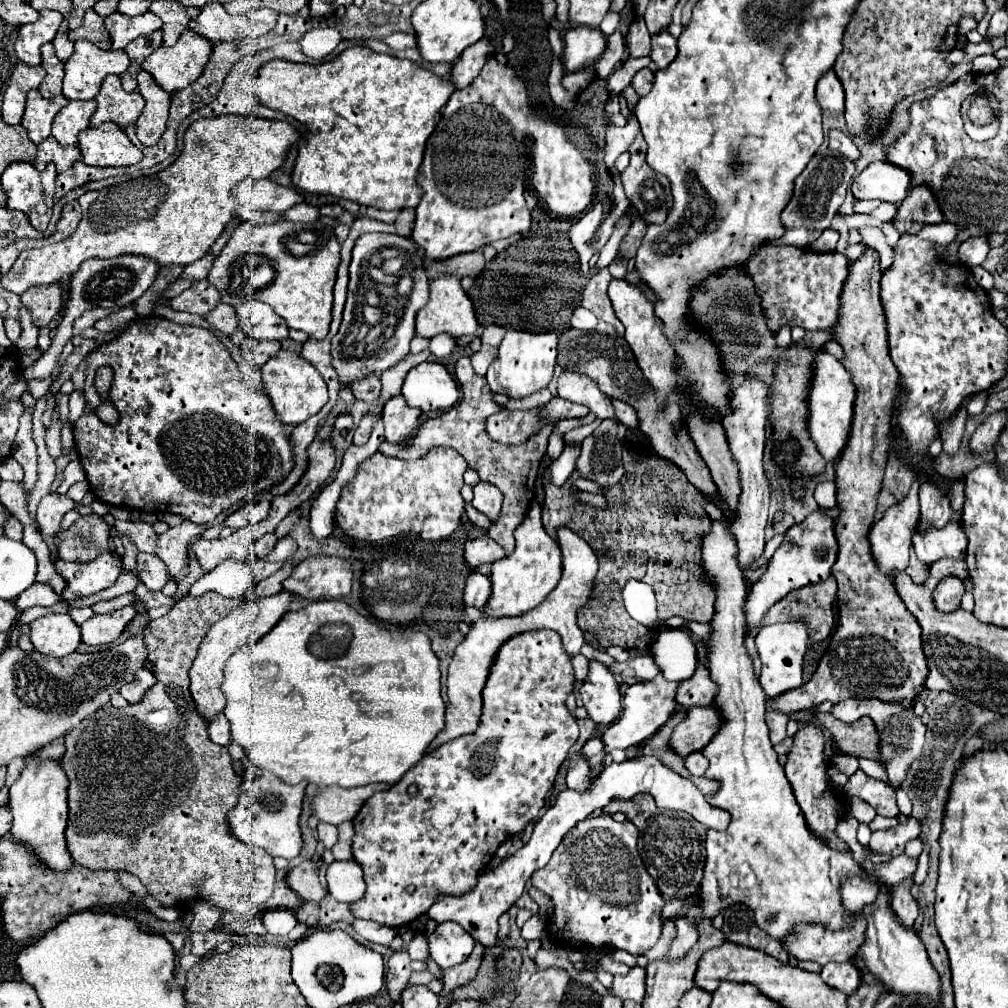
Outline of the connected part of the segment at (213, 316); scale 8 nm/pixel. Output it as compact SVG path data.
M220 303L214 311L210 311L210 313L206 315L206 321L208 321L214 329L222 331L226 337L232 337L232 335L238 331L236 311L234 311L230 305L226 305L226 303Z

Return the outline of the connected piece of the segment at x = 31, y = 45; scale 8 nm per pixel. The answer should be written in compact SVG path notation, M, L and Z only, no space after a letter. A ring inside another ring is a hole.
M40 11L40 19L18 29L16 39L16 57L26 65L40 65L40 47L54 39L62 23L62 13L58 11Z

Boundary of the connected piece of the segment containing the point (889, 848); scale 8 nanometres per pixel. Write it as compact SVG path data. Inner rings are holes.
M908 819L904 825L898 825L888 831L874 831L872 839L868 843L870 851L878 855L886 855L890 859L904 853L904 847L908 841L916 839L920 835L920 823L916 819Z

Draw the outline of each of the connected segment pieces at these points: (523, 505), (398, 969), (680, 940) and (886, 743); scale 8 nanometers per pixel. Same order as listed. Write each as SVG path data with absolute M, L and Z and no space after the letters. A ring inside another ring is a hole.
M468 357L458 359L458 363L456 363L456 381L458 381L460 391L462 391L462 399L460 399L458 405L454 405L450 411L422 423L418 433L412 439L408 439L404 445L382 443L378 451L384 453L384 455L390 455L390 457L398 457L398 459L416 459L416 457L422 457L430 447L442 445L442 447L452 447L460 455L464 455L468 465L478 471L482 481L498 485L498 489L504 493L502 513L492 523L488 535L504 549L506 555L512 555L514 547L516 547L514 531L524 521L524 517L528 513L528 507L530 507L530 503L534 499L536 479L538 479L538 473L540 473L542 459L546 455L548 437L552 433L554 423L560 421L560 419L566 419L566 417L584 417L584 415L588 415L588 407L566 401L562 397L552 397L546 405L538 407L540 409L538 415L546 421L546 425L536 435L528 437L524 443L518 443L518 445L502 445L498 441L492 441L488 431L486 431L486 419L490 415L502 411L502 405L498 405L494 401L494 391L490 389L486 379L474 373Z
M408 931L402 939L404 945L400 951L392 953L392 957L388 959L388 969L386 969L386 987L388 987L388 995L392 997L394 1003L400 1001L404 987L408 985L412 967L410 967L410 957L408 957L408 941L414 936L413 931Z
M678 917L678 919L676 919L676 929L678 929L678 937L674 939L674 943L672 943L672 947L670 947L668 955L666 955L666 957L670 957L670 959L682 957L682 955L694 945L694 941L696 941L696 937L698 937L698 933L688 925L686 917Z
M846 699L840 701L832 707L832 713L836 717L840 717L840 721L856 721L862 715L868 715L880 735L880 759L878 763L886 769L888 781L894 789L900 789L906 773L912 765L912 761L916 761L922 755L922 747L926 741L926 725L922 721L920 715L916 715L912 709L916 705L916 699L910 707L904 707L902 701L882 701L882 699Z

